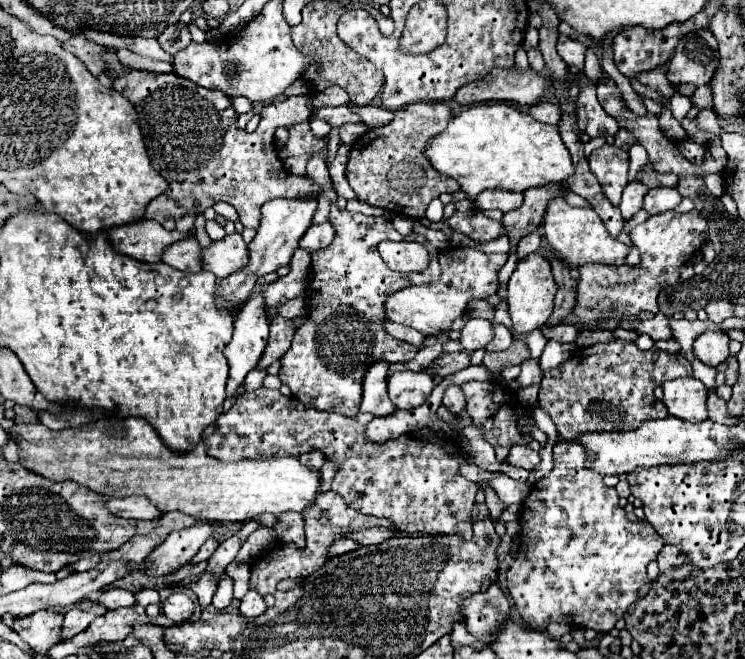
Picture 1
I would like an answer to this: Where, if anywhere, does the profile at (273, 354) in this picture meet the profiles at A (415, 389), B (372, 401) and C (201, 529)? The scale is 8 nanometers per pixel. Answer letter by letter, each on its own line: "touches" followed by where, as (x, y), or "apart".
A: apart
B: apart
C: apart

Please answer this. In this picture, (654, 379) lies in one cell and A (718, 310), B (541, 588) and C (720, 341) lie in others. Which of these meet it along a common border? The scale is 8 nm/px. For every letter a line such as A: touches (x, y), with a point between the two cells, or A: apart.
A: apart
B: touches (567, 440)
C: apart

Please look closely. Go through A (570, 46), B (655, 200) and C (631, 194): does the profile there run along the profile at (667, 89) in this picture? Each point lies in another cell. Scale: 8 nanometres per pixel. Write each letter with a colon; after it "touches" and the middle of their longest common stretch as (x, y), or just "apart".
A: apart
B: apart
C: apart

